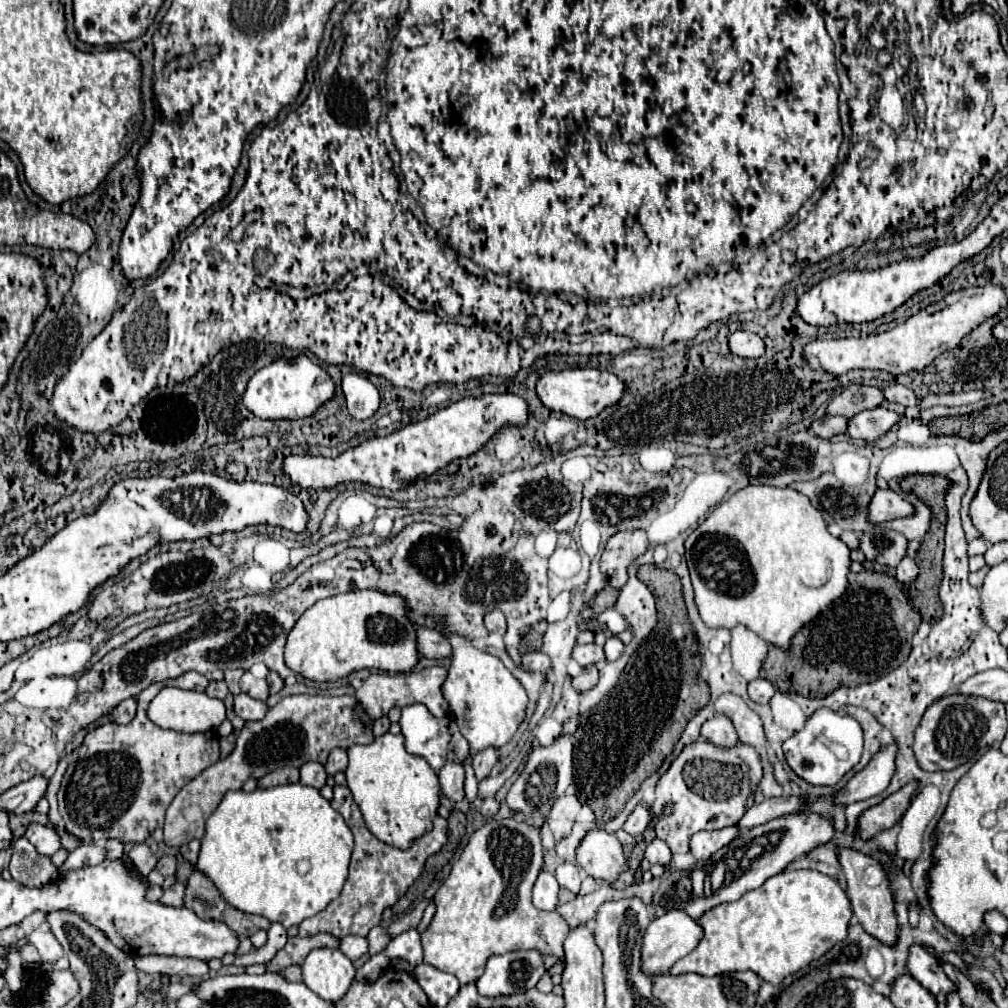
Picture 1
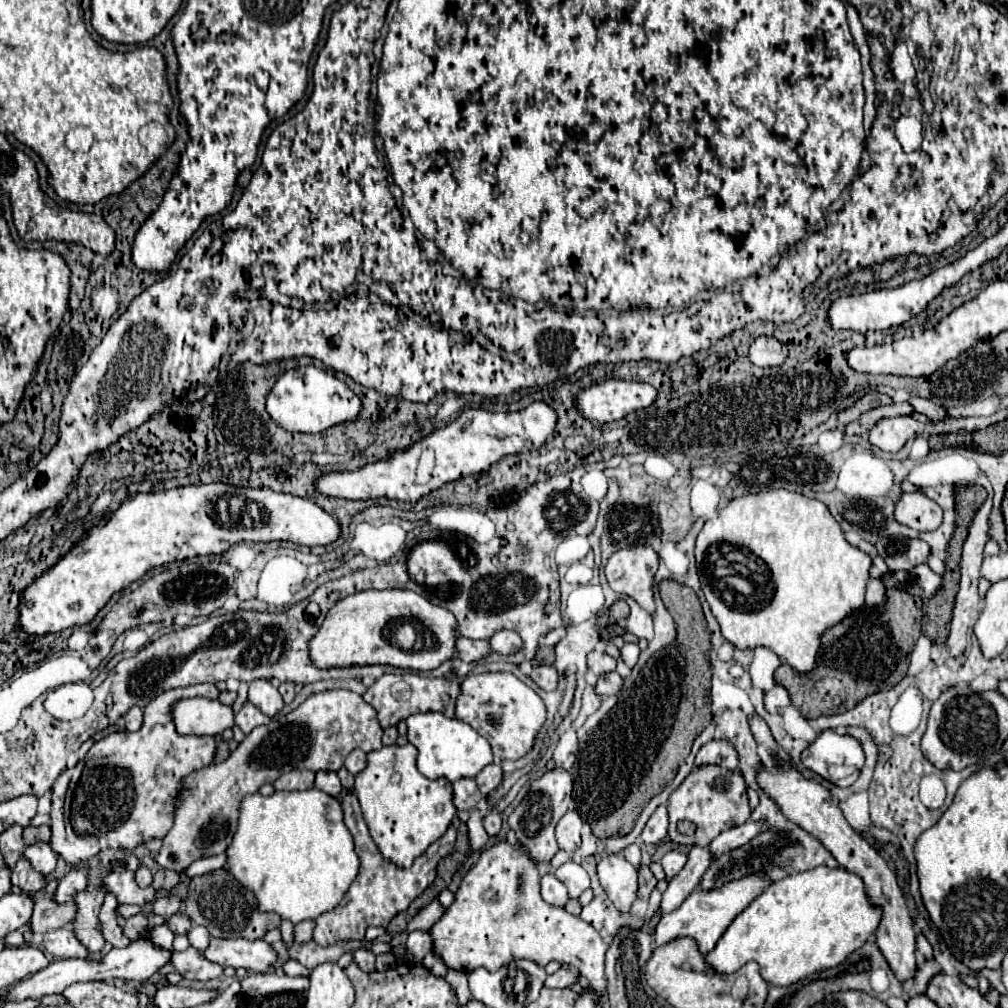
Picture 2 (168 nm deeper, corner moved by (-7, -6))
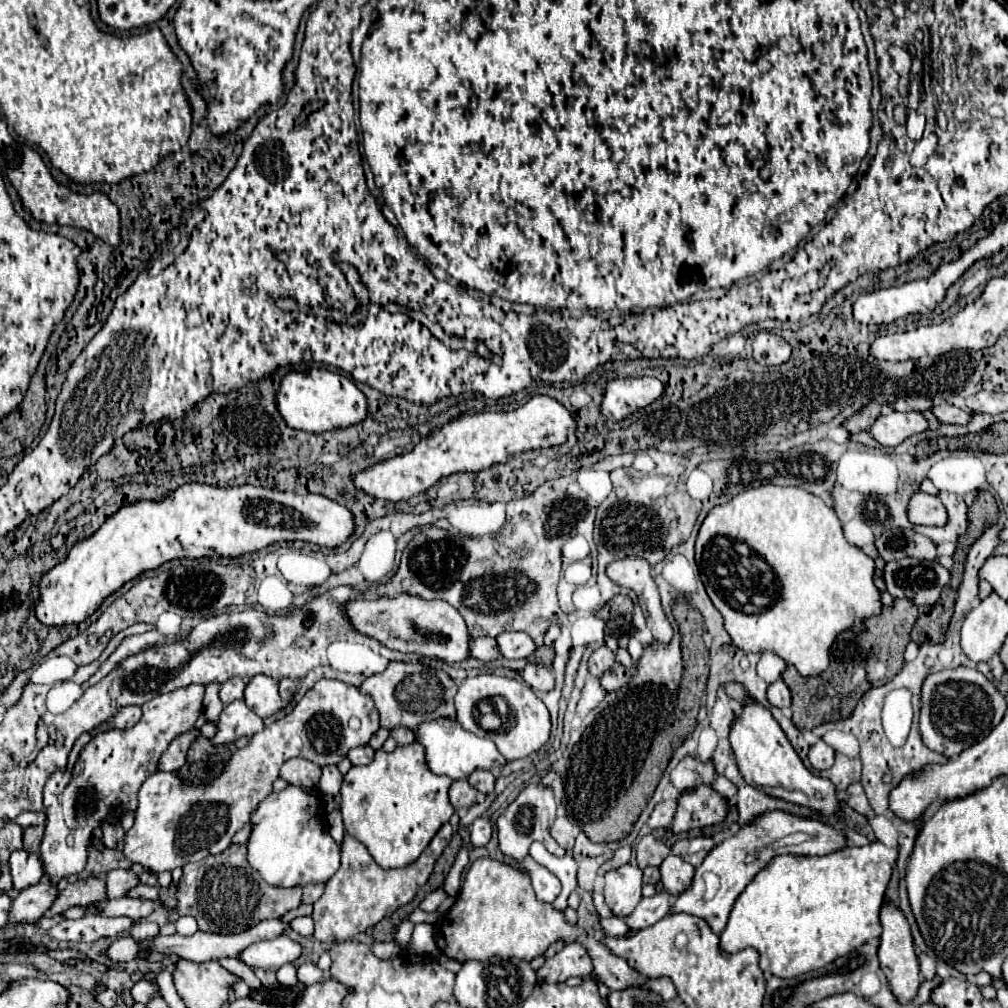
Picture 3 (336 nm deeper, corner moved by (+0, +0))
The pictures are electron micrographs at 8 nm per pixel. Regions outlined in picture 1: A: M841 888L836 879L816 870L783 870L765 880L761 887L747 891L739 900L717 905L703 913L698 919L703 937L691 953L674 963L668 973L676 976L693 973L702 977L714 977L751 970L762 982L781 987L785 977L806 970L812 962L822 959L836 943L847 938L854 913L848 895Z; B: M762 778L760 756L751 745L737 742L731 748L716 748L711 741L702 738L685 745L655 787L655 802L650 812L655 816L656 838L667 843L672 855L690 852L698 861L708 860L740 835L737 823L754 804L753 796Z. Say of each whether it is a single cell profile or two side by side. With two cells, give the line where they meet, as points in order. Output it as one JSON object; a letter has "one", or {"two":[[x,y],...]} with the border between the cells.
{"A":"one","B":{"two":[[736,825],[730,824],[723,828],[700,830],[689,842],[690,851]]}}

